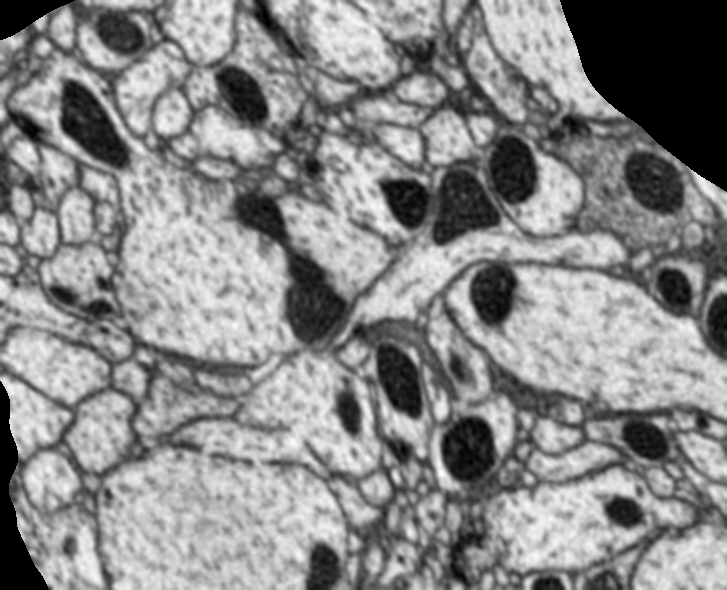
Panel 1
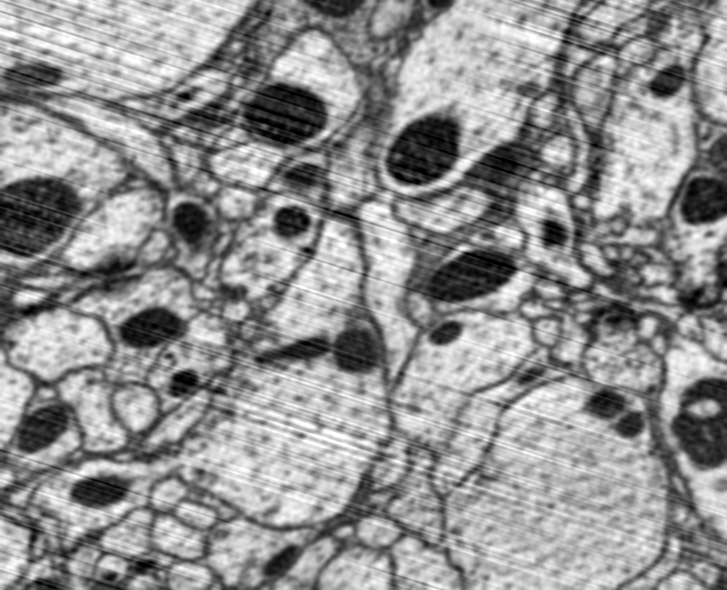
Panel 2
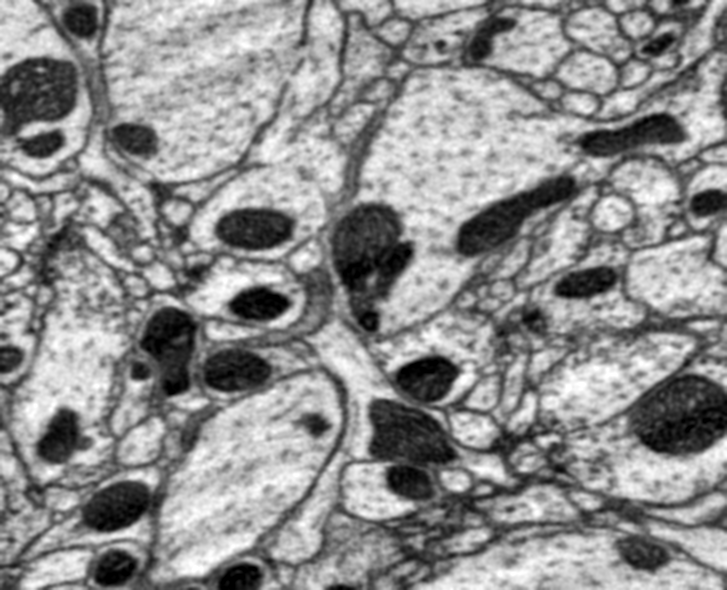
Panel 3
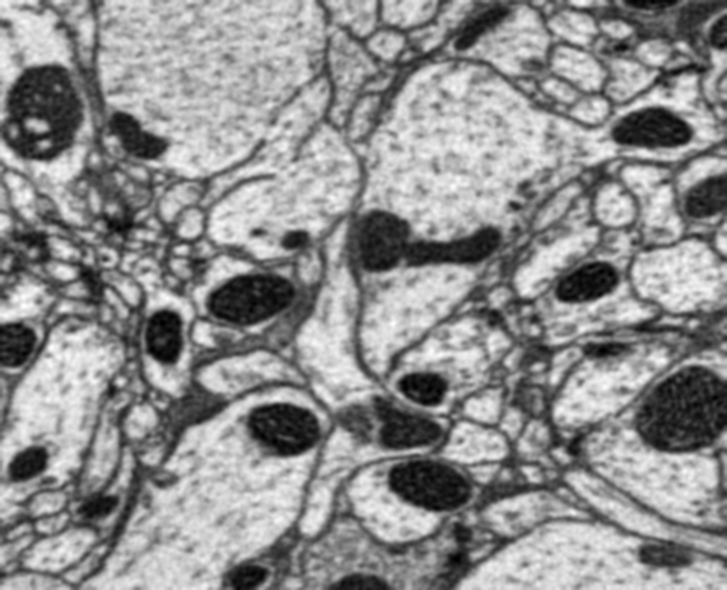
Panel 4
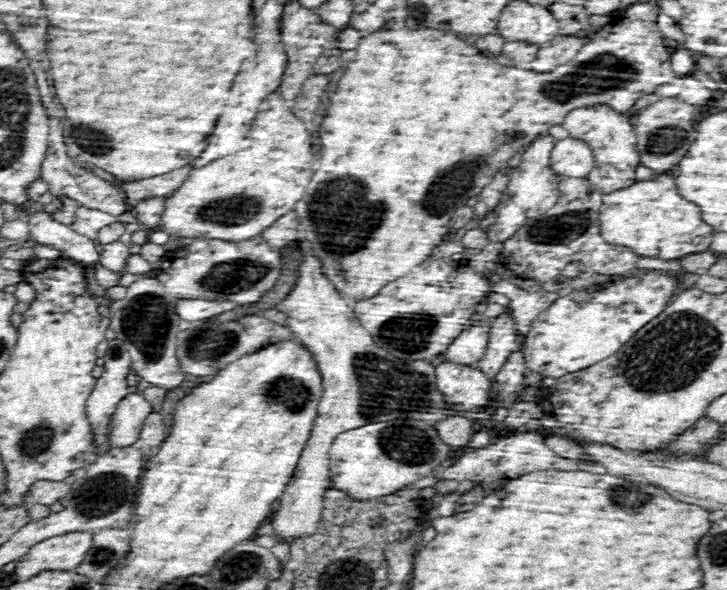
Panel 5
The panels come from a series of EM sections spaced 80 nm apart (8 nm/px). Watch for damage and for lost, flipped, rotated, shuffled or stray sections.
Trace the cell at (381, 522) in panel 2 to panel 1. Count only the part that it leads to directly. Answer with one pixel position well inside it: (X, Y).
(129, 376)

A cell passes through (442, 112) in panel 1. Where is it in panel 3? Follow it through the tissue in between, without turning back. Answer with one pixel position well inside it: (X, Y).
(476, 431)

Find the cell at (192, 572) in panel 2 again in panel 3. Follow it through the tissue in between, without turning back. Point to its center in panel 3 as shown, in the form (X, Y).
(597, 28)

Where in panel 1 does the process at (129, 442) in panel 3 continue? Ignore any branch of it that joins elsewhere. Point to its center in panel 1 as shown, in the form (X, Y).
(550, 435)

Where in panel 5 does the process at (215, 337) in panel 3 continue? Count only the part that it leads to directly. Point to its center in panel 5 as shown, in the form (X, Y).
(193, 309)

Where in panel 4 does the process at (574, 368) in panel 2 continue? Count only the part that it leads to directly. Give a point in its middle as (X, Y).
(179, 196)

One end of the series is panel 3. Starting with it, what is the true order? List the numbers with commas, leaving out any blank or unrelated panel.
3, 5, 1, 4, 2

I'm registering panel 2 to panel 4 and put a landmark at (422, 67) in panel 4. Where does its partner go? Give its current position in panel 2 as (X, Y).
(332, 518)

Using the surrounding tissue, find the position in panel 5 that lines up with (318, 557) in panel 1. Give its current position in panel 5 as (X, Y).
(104, 141)

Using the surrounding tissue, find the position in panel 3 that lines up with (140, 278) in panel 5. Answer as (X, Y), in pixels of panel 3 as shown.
(164, 293)

